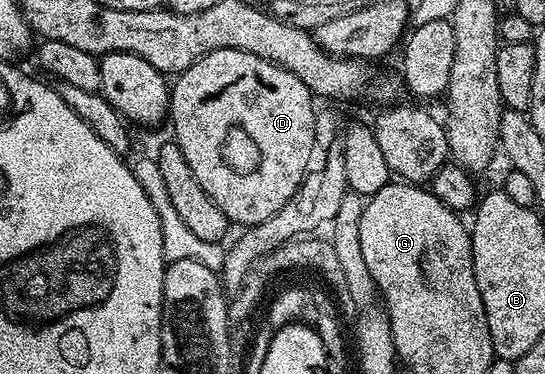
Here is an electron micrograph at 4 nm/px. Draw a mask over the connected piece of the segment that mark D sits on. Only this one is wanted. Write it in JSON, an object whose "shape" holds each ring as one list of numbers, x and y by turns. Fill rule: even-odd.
{"shape":[[219,49,198,59,190,68,179,74,175,81,170,89,170,122,172,121,172,129,176,132,174,140,178,147,182,147,182,155,186,155,186,163,190,163,190,171,194,171,194,179,198,179,198,183,202,183,202,191,206,191,206,195,210,195,210,199,214,199,214,203,218,203,218,207,222,207,222,211,228,216,229,222,233,226,257,225,270,219,270,215,282,211,282,207,286,207,286,203,292,198,294,191,298,191,298,187,303,183,304,174,310,168,310,147,314,147,317,106,312,105,314,94,306,87,306,83,302,83,302,79,298,79,298,75,294,75,266,59,258,59,258,55,250,55,246,51,234,51,233,49]]}

